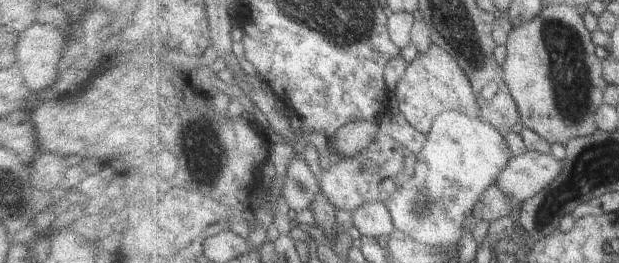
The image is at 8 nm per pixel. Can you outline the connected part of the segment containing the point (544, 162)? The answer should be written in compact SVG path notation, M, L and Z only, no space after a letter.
M527 151L511 160L506 170L500 174L497 182L500 190L506 196L510 196L515 205L521 206L526 200L532 199L546 188L551 187L563 172L563 168L563 162L554 158L551 153Z

